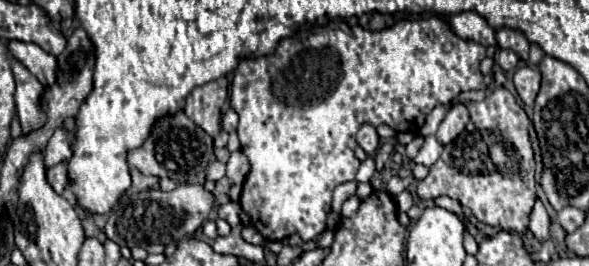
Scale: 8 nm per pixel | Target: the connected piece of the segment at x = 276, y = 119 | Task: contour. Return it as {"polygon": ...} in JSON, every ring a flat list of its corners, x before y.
{"polygon":[[432,16,432,18,420,18,420,20,400,20,390,28,370,32,360,26,348,26,346,20,336,18,330,20,324,26,314,26,310,30,296,32,290,38,284,38,276,52,272,56,262,56,262,58,246,58,238,64,230,88,230,106,234,108,234,98,236,98,236,112,240,116,240,126,238,126,238,136,242,144,242,152,250,160,250,172,244,180,242,188,242,198,240,204,242,208,250,214,250,220,254,228,266,238,266,240,286,240,292,234,300,234,302,240,312,240,320,236,326,230,326,216,330,212,330,202,332,202,332,192,338,184,354,180,356,170,360,166,360,160,354,156,354,136,362,124,388,124,396,132,418,132,422,128,422,120,428,116,428,112,438,106,438,104,450,104,460,92,468,90,486,90,484,86,484,76,480,72,480,62,486,58,484,46,472,40,462,40,456,34,450,32,448,24,444,18]]}

